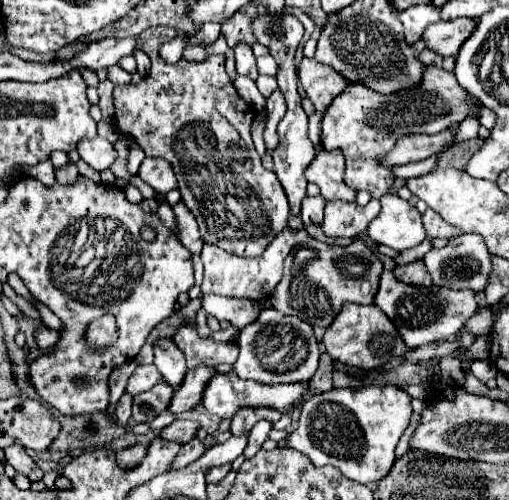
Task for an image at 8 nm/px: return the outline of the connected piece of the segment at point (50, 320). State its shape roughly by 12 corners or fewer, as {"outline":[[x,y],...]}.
{"outline":[[35,301],[43,323],[59,331],[63,323],[39,301]]}

